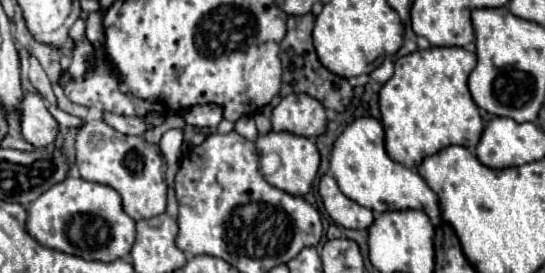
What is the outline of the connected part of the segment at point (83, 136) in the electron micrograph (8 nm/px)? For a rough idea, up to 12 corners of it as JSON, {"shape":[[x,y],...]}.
{"shape":[[86,120],[76,136],[84,180],[114,188],[134,220],[166,208],[156,144]]}

